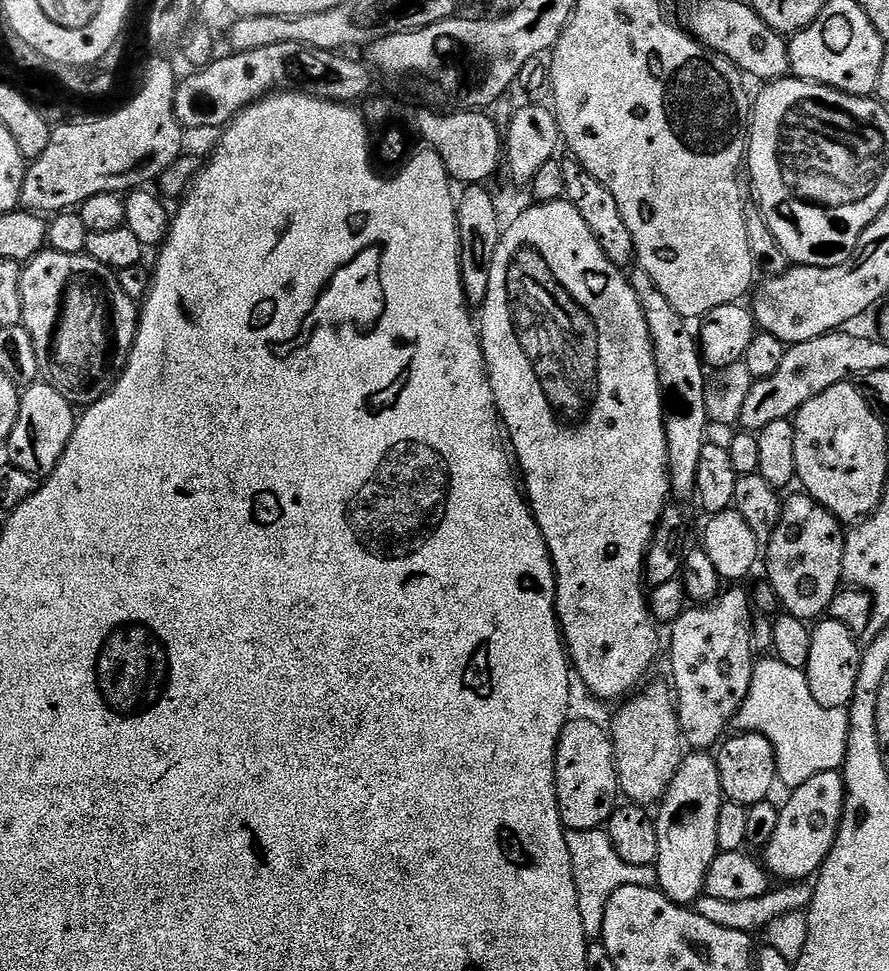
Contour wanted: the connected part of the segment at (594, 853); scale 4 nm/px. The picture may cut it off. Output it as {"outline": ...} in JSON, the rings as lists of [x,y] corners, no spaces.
{"outline":[[[604,830],[568,832],[566,846],[570,850],[574,886],[578,890],[578,910],[582,910],[582,930],[586,930],[589,941],[596,942],[602,937],[602,922],[606,918],[606,902],[610,902],[610,894],[614,894],[614,890],[622,890],[622,886],[653,887],[656,869],[622,862],[622,858],[618,858],[618,850],[614,850],[614,842]]]}

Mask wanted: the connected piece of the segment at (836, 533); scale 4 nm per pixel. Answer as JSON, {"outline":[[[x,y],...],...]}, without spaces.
{"outline":[[[806,494],[799,495],[800,496],[792,496],[789,500],[787,497],[787,499],[783,501],[780,510],[778,530],[774,530],[774,538],[770,538],[770,542],[766,546],[766,560],[768,556],[768,580],[772,583],[772,588],[776,591],[777,598],[784,603],[783,611],[787,613],[787,615],[805,622],[816,622],[819,621],[825,613],[827,613],[830,602],[834,597],[836,597],[836,593],[839,592],[842,587],[842,577],[844,575],[844,571],[842,570],[842,558],[844,557],[844,541],[846,539],[846,532],[840,521],[834,518],[834,514],[830,514],[822,507],[822,505],[820,505],[816,500],[811,500]]]}

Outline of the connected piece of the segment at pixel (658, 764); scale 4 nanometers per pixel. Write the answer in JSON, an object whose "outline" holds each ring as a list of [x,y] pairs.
{"outline":[[[652,684],[641,687],[631,698],[619,705],[610,724],[612,749],[616,755],[616,775],[620,777],[620,791],[636,806],[659,805],[664,799],[680,761],[686,755],[686,745],[680,735],[673,693],[669,685]]]}

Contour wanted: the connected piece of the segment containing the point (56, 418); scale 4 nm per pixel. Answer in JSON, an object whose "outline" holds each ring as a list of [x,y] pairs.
{"outline":[[[46,382],[27,385],[20,397],[14,434],[10,434],[6,445],[7,459],[18,470],[26,470],[26,474],[37,478],[48,477],[64,457],[66,446],[76,429],[78,416],[72,412],[75,412],[74,406],[66,398],[62,398],[62,394],[54,390],[54,386]]]}

